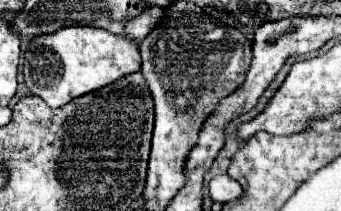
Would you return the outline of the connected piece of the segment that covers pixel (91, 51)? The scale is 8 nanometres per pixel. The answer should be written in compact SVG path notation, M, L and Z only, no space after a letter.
M68 26L52 34L32 38L24 52L24 82L34 96L42 98L52 108L60 108L78 96L108 86L110 82L138 70L138 44L124 36L88 26Z

